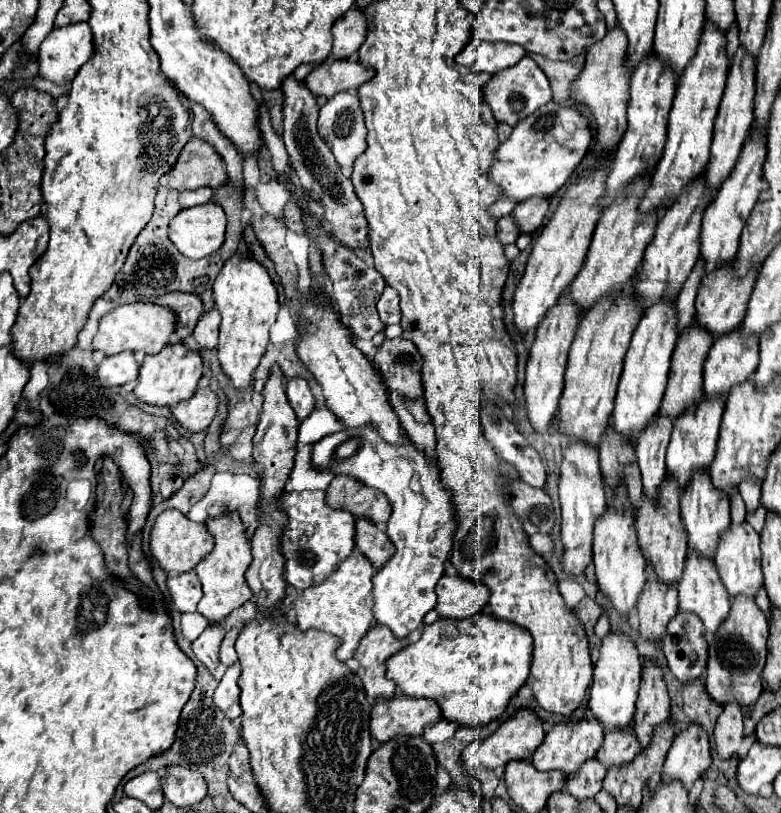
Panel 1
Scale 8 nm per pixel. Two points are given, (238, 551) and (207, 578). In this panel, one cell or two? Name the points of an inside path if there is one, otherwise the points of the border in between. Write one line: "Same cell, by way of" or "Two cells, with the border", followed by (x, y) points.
Same cell, by way of (237, 572)

